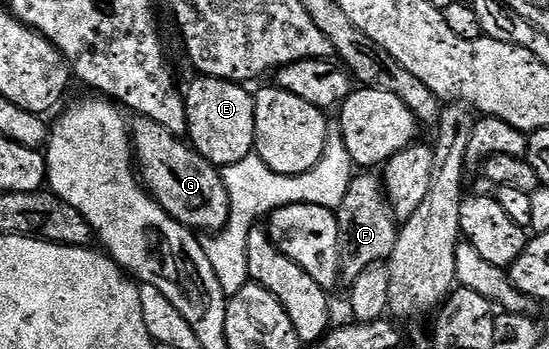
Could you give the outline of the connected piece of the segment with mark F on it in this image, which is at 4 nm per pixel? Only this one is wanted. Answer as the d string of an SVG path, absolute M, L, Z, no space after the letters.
M361 171L354 176L351 187L347 187L347 195L343 195L343 203L339 203L336 209L337 224L341 226L339 235L339 255L341 256L341 281L346 286L352 287L355 279L367 271L367 267L384 262L395 251L395 239L399 228L392 212L390 212L389 201L385 197L383 181L380 176L377 177L373 171Z

